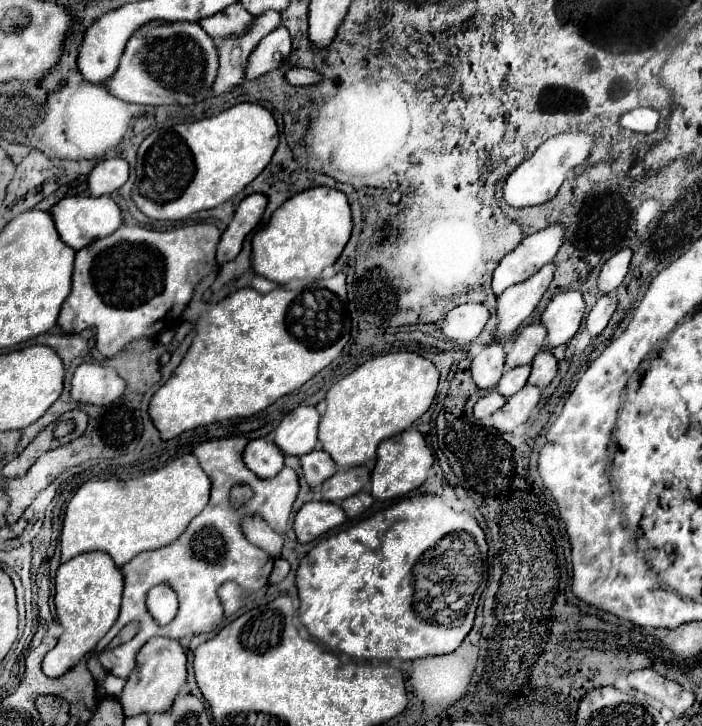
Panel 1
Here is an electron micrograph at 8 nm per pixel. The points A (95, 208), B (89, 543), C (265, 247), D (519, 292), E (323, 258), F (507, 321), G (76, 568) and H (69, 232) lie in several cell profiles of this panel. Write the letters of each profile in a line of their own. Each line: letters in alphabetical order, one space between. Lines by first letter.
A H
B
C E
D F
G

